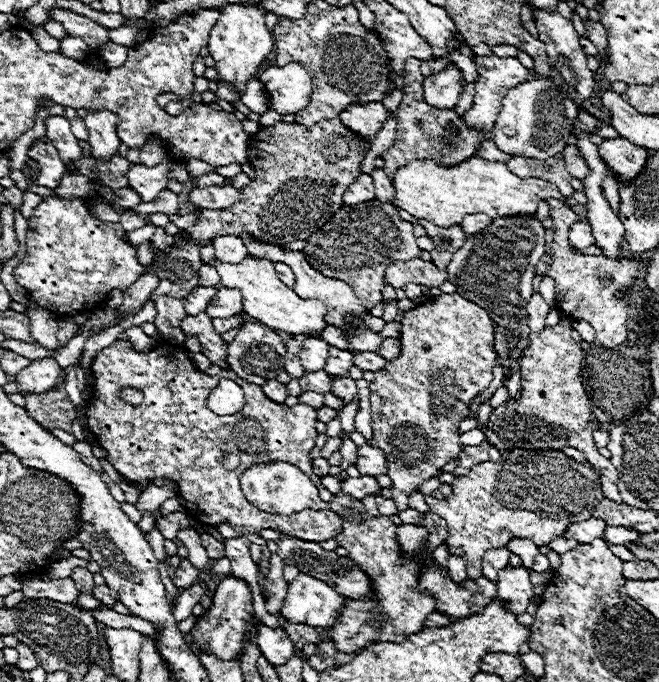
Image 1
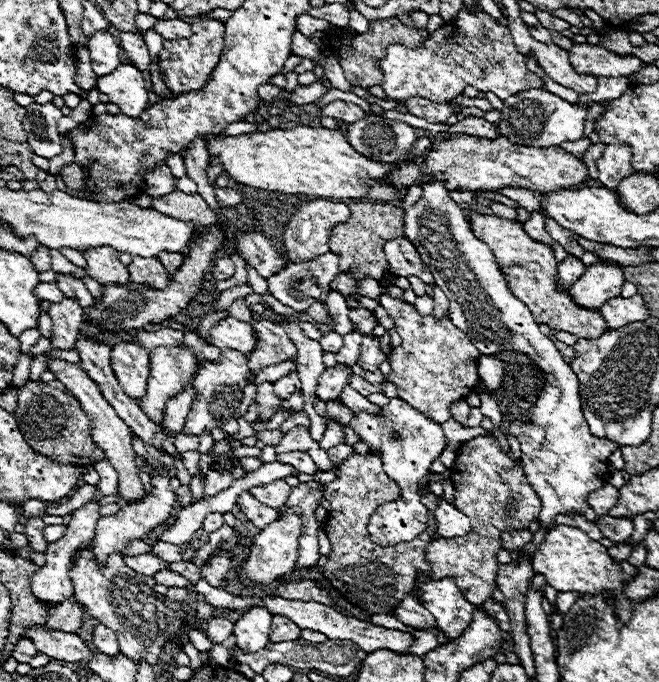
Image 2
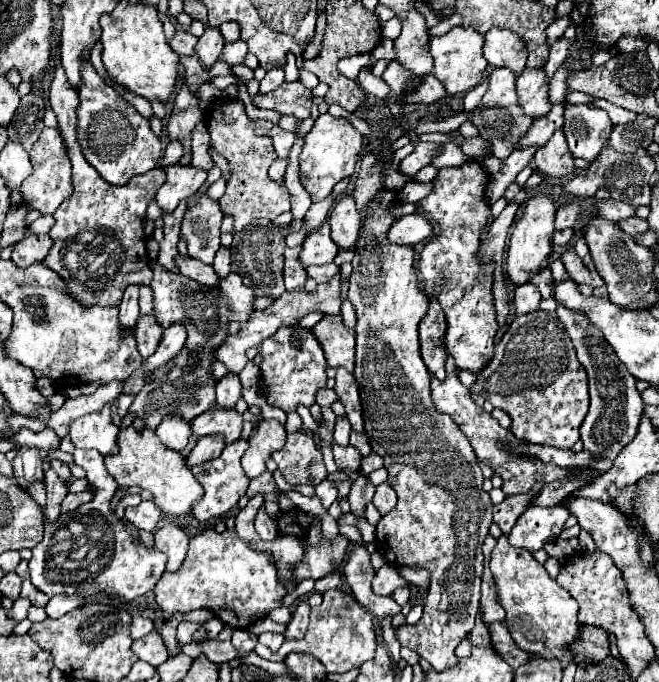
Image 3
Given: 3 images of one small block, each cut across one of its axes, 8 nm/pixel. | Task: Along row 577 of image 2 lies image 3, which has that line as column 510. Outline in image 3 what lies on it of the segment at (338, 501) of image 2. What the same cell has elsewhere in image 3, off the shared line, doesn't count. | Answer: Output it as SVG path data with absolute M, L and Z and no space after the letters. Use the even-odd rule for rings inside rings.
M536 310L524 316L516 316L500 342L494 346L494 356L482 372L478 372L476 382L470 388L472 394L484 396L492 402L494 408L500 408L512 418L512 434L532 444L554 446L554 448L572 448L580 438L580 426L588 412L588 380L586 370L578 364L570 336L566 334L562 322L556 314Z

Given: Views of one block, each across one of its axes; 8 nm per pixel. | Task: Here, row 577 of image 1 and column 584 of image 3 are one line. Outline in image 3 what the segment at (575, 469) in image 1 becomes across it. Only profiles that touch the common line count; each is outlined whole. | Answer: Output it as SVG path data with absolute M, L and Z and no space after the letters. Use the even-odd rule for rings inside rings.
M446 352L446 380L430 380L430 394L432 394L432 400L434 400L434 408L442 414L448 414L456 424L458 428L468 436L476 456L480 462L488 464L496 474L502 476L502 492L506 496L512 496L508 492L518 492L518 494L524 494L524 492L530 492L530 488L534 488L534 484L538 480L542 480L542 484L550 484L554 480L566 480L570 476L576 476L576 478L584 478L584 480L590 480L590 478L596 478L600 476L600 472L594 472L590 468L584 468L584 470L570 470L570 468L558 468L554 464L546 464L542 460L534 460L534 458L524 458L524 456L518 456L514 454L514 444L526 444L524 440L518 440L508 428L502 428L494 418L492 414L488 414L482 406L476 406L470 398L470 390L460 382L458 378L458 368L454 368L454 360L450 360L450 354Z

